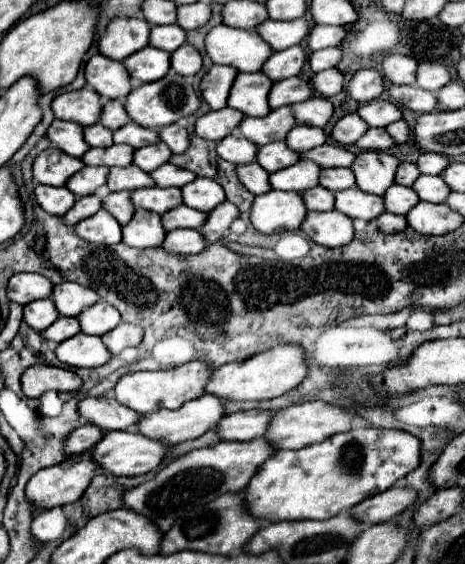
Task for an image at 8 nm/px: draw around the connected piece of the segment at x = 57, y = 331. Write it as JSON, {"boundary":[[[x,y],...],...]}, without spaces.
{"boundary":[[[60,317],[52,327],[42,331],[42,337],[52,345],[60,345],[68,337],[74,337],[80,333],[80,321],[76,317]]]}

